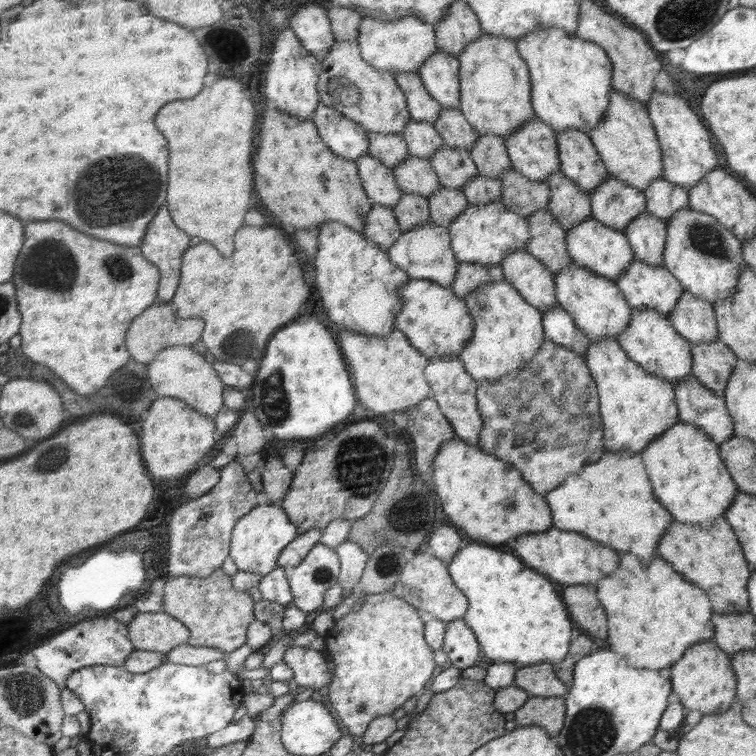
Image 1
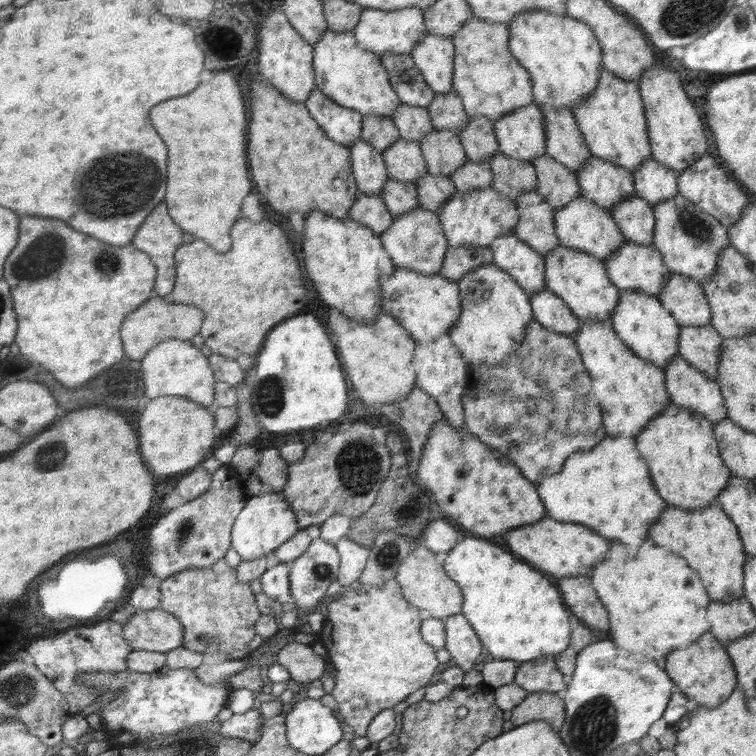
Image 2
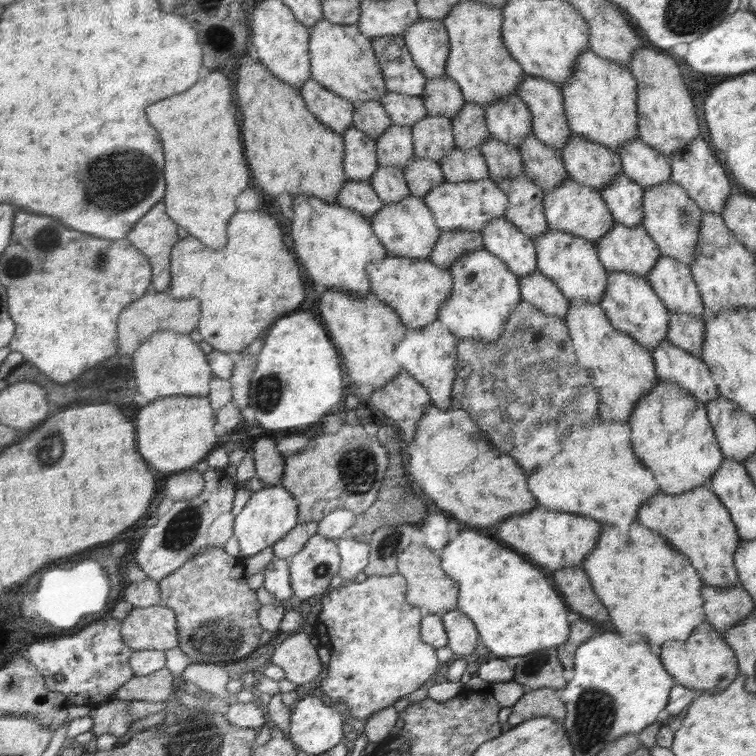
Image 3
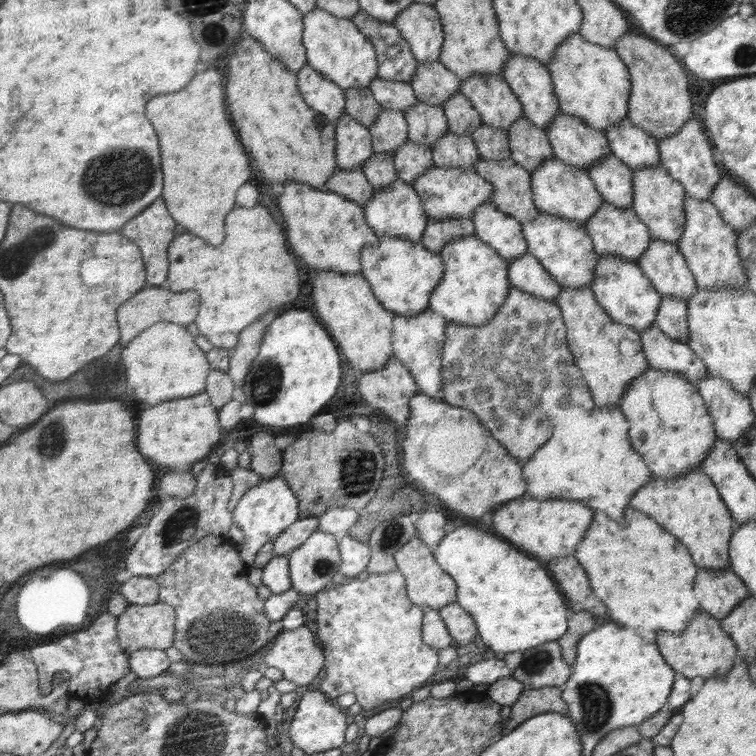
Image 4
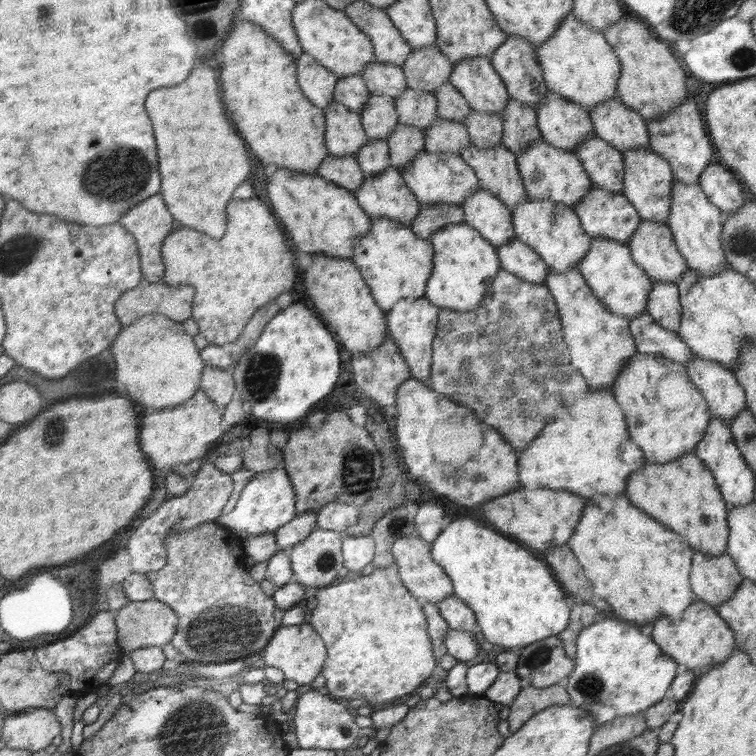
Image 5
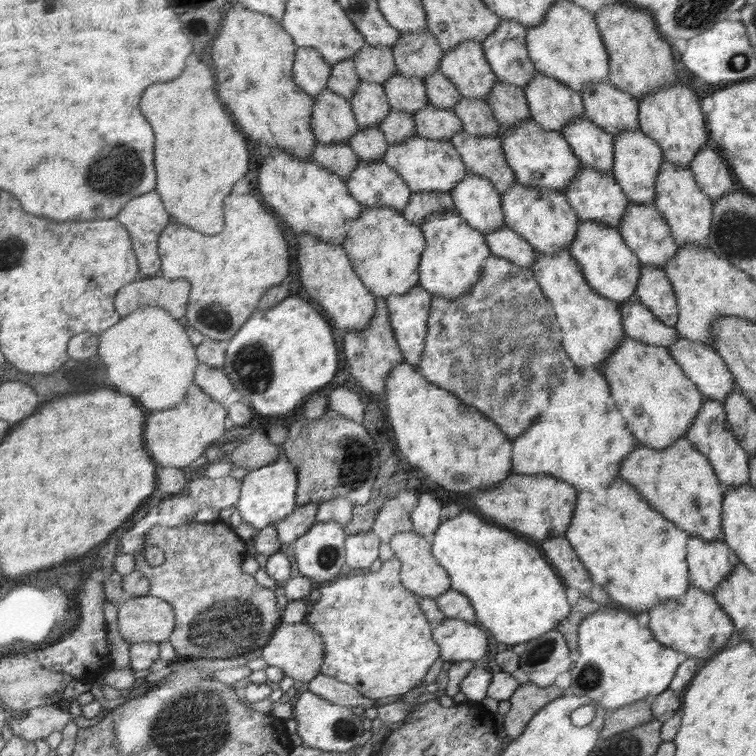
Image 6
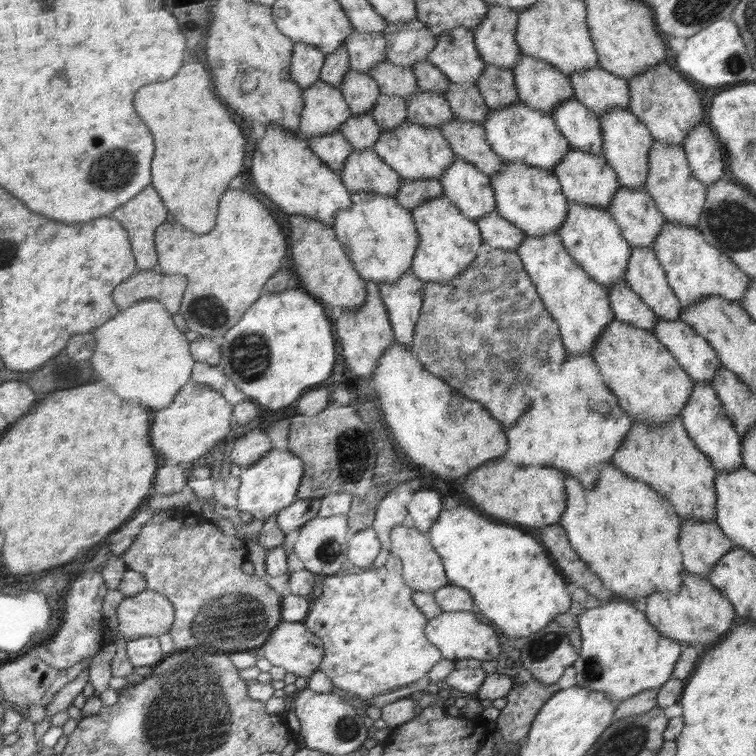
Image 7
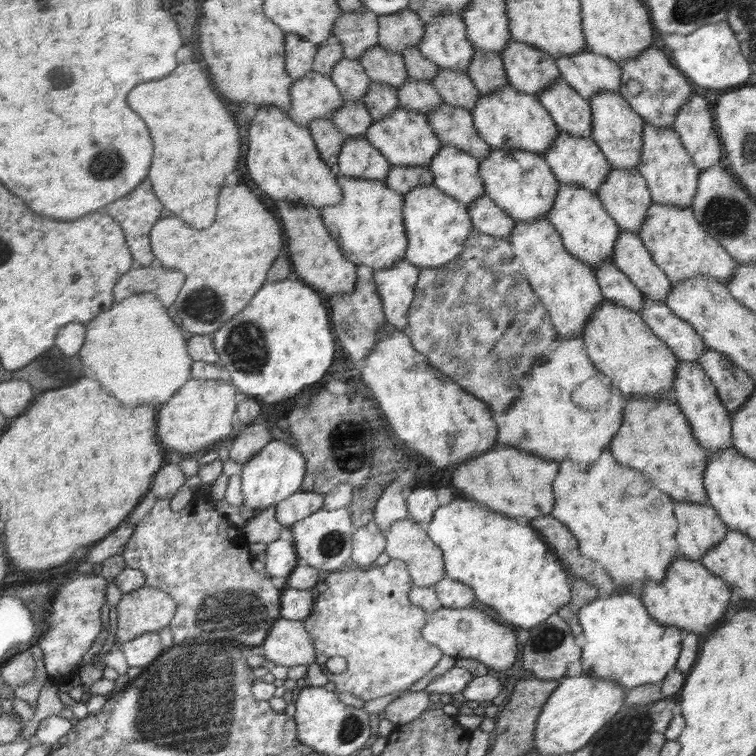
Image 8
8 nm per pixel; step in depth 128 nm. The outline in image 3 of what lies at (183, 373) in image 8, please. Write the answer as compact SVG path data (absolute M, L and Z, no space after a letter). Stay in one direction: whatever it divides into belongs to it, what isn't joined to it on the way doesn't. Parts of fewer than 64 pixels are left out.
M156 331L135 352L134 366L138 374L140 394L146 402L154 402L156 398L167 396L208 396L211 387L212 372L208 366L207 356L194 344L187 334L176 331Z

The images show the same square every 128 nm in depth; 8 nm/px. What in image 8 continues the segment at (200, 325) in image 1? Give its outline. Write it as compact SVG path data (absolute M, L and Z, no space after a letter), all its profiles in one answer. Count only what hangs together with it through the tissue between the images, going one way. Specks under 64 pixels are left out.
M162 264L134 268L116 285L115 300L122 302L140 293L154 293L170 307L185 282L184 272L166 268Z

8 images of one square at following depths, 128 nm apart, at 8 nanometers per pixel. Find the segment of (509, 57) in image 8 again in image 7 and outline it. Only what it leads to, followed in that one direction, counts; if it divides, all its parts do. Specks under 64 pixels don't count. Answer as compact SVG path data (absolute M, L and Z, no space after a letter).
M522 54L523 60L513 70L519 100L533 109L550 113L568 99L575 98L570 78L542 60Z

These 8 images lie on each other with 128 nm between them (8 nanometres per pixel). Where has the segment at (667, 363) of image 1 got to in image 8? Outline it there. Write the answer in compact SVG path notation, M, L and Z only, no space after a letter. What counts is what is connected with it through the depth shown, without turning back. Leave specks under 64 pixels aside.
M574 183L560 184L560 191L554 208L546 218L555 225L563 239L563 244L572 256L579 257L591 268L614 260L616 242L621 228L594 191Z

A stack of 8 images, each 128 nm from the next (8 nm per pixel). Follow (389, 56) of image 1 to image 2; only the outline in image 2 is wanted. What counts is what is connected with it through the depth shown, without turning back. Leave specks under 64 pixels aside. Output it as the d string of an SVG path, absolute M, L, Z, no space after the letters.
M405 7L402 10L392 12L365 8L362 19L354 30L356 41L364 49L367 49L368 52L373 52L379 57L384 52L410 53L428 35L428 28L423 12L420 8L416 7Z

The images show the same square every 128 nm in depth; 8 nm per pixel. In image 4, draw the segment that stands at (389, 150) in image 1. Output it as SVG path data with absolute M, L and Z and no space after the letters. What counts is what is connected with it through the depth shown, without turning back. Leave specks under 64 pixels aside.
M369 87L349 88L345 90L346 114L367 126L376 120L382 106L373 97Z

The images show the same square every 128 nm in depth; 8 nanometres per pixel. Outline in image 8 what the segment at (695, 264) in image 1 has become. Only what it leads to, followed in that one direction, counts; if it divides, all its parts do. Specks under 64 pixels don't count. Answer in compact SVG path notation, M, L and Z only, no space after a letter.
M604 91L590 100L593 113L591 139L607 155L612 168L636 170L642 152L642 133L646 122L618 92Z

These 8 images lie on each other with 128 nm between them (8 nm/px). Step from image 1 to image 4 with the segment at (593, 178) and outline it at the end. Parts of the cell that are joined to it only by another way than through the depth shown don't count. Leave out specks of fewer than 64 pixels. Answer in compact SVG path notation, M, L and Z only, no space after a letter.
M510 52L510 58L511 62L507 64L501 78L511 85L519 100L523 103L524 116L545 132L545 128L550 128L562 109L559 104L559 97L555 92L554 78L551 77L550 70L540 64L538 60L532 60L530 57L512 52Z

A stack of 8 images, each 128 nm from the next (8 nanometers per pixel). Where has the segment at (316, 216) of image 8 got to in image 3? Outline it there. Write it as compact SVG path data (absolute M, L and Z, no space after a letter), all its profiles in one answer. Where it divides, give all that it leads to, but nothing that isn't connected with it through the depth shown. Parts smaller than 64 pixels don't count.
M325 290L321 291L318 298L321 319L327 325L328 332L331 332L336 348L340 349L340 356L344 357L344 364L355 388L364 385L372 392L396 378L403 368L395 355L396 342L393 337L395 331L402 327L399 313L372 293L357 297L338 290Z

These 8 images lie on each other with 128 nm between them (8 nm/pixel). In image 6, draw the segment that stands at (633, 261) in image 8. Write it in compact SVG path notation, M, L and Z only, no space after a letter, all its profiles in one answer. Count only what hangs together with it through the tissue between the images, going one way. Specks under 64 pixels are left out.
M642 266L639 290L635 298L666 326L674 327L679 320L678 297L664 268Z

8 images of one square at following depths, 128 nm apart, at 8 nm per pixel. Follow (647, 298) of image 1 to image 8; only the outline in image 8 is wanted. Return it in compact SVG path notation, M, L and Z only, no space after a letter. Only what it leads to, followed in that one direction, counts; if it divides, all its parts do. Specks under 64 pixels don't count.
M560 130L559 135L556 144L548 152L544 152L543 156L547 163L551 165L560 184L574 183L595 193L598 192L606 182L607 176L612 172L611 161L607 159L607 155L591 138L570 136L571 134Z

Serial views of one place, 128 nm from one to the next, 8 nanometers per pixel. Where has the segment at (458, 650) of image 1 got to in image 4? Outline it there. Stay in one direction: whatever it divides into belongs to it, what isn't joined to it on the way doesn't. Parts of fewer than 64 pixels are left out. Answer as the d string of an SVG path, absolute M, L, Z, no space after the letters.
M458 603L448 604L447 607L439 609L442 621L450 633L452 641L457 646L466 646L476 636L476 625L474 618Z

